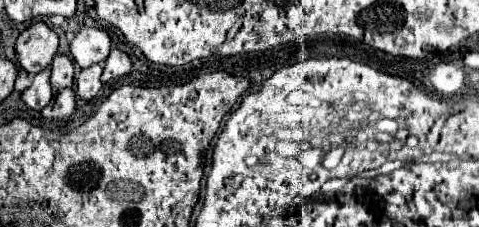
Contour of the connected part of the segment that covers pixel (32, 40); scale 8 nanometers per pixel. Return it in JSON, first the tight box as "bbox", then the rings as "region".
{"bbox":[16,22,58,74],"region":[[[34,22],[16,40],[16,58],[28,74],[38,74],[50,66],[58,50],[58,36],[44,22]]]}

